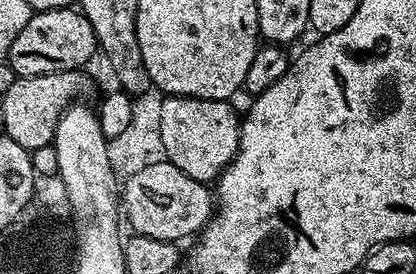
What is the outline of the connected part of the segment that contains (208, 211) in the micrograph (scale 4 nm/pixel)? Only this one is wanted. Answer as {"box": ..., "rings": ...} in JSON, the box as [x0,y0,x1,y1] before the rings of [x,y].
{"box":[121,161,215,243],"rings":[[[165,161],[141,168],[124,179],[121,208],[134,233],[178,243],[193,233],[200,233],[209,224],[215,212],[215,200],[204,183],[191,180],[186,173]]]}

